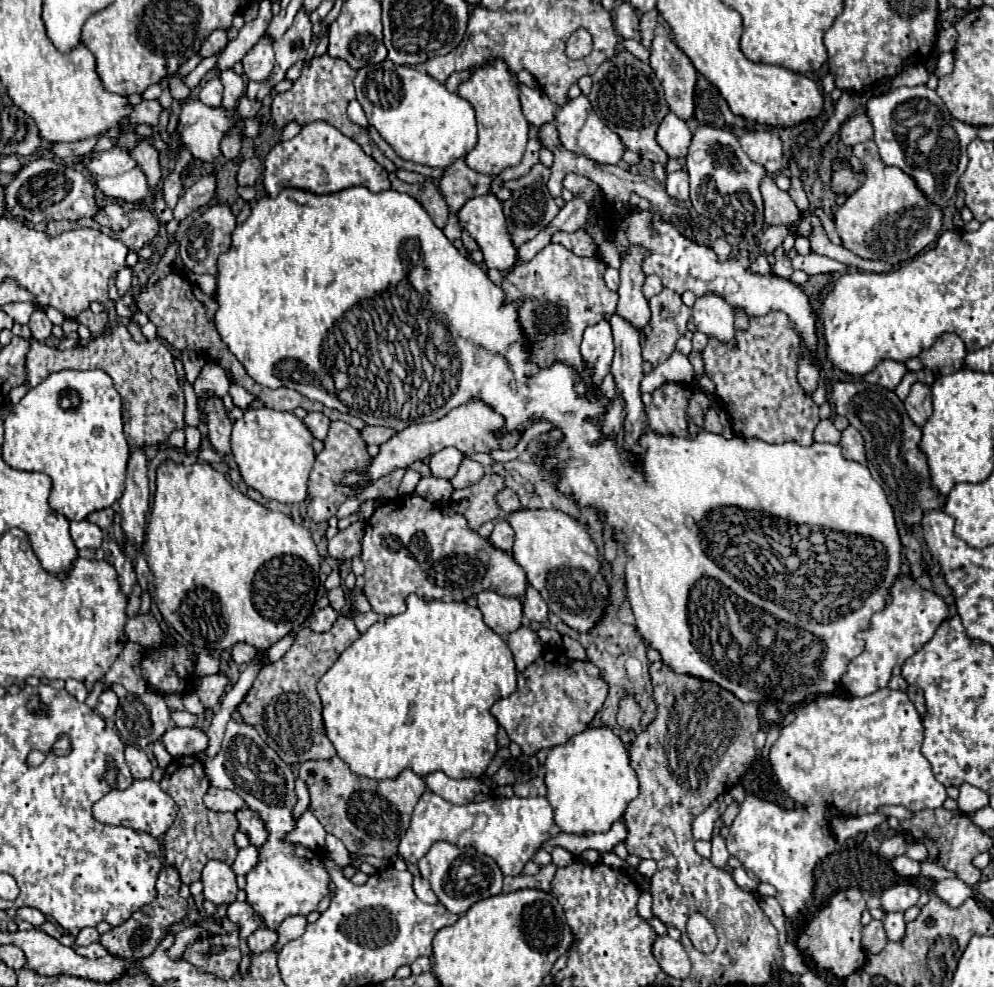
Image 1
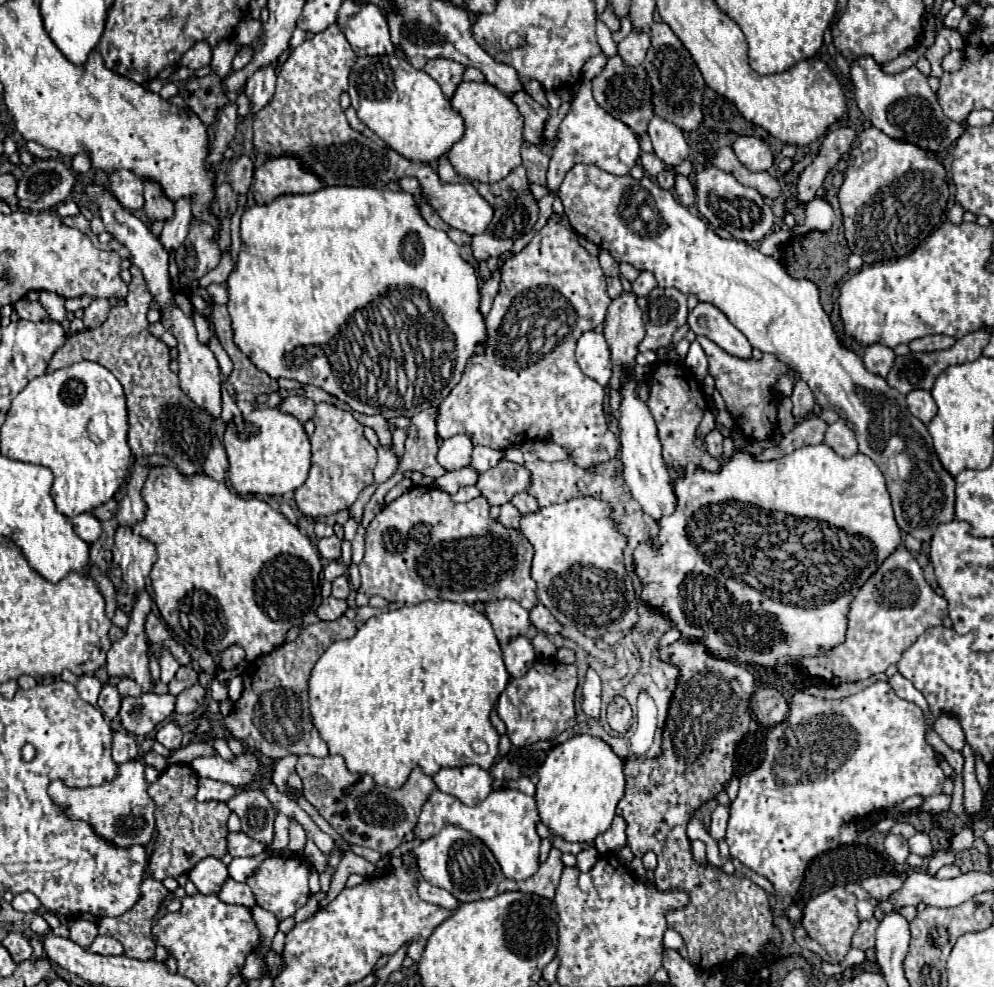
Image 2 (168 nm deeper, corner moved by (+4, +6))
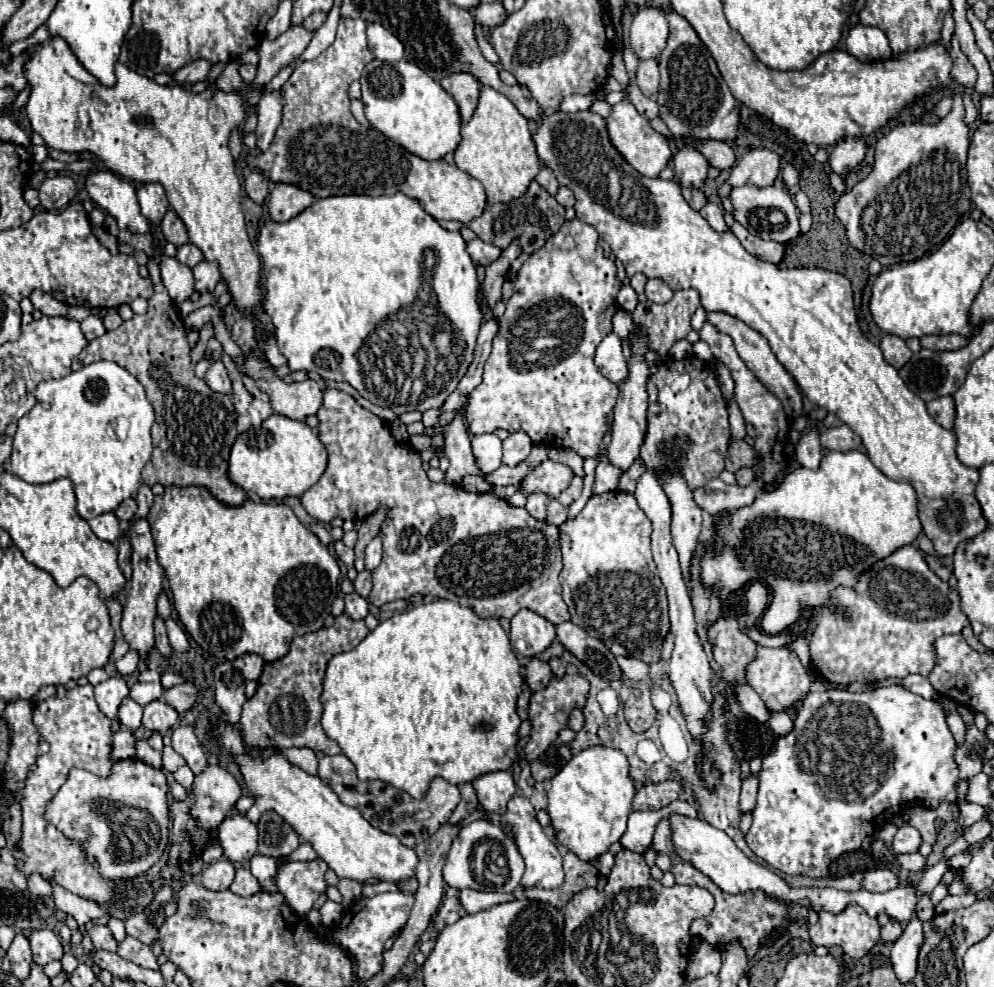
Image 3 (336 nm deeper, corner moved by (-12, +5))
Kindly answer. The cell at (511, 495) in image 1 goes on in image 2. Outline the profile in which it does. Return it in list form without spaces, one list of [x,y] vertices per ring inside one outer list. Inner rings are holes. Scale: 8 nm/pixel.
[[[520,492],[520,494],[516,494],[516,496],[512,496],[512,500],[510,500],[522,514],[528,514],[528,512],[536,512],[538,510],[538,504],[536,504],[536,500],[532,498],[532,496],[528,496],[526,492]]]

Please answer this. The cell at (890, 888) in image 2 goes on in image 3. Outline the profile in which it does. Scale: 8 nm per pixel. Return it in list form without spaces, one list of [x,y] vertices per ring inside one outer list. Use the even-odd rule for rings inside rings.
[[[870,869],[862,875],[862,889],[866,891],[890,891],[898,887],[898,877],[890,869]]]

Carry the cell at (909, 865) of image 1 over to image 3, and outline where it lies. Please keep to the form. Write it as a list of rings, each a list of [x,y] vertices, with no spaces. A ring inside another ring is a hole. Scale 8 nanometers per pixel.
[[[902,825],[902,827],[898,827],[898,831],[894,835],[892,849],[894,849],[894,853],[914,853],[914,851],[918,851],[920,843],[922,843],[920,833],[910,825]]]

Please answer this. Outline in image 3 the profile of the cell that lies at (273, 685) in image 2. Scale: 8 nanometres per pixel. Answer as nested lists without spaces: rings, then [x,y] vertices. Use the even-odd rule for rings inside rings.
[[[342,613],[340,617],[336,617],[336,623],[332,627],[322,627],[316,633],[294,637],[286,657],[264,665],[264,671],[258,679],[256,695],[248,699],[242,707],[240,727],[244,733],[244,741],[270,739],[280,749],[310,747],[314,751],[324,751],[326,755],[338,755],[340,747],[324,733],[320,725],[322,679],[328,661],[336,653],[354,649],[366,635],[368,627],[364,625],[364,621],[354,621]]]

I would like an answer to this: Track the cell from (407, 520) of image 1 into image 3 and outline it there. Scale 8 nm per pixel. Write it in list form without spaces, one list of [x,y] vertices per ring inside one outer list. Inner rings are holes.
[[[326,389],[324,391],[324,403],[318,409],[316,417],[318,417],[318,439],[324,443],[324,447],[328,451],[328,467],[326,467],[324,475],[320,477],[320,481],[302,495],[302,507],[308,511],[308,515],[314,517],[320,523],[330,523],[334,517],[364,520],[364,517],[374,515],[380,507],[386,509],[386,519],[384,519],[384,525],[380,527],[380,535],[382,535],[382,543],[384,543],[384,547],[382,547],[382,561],[380,561],[380,565],[372,573],[374,587],[372,587],[372,591],[368,595],[368,601],[372,605],[382,607],[382,605],[386,605],[390,601],[408,599],[408,597],[412,597],[416,593],[422,593],[422,595],[434,595],[434,597],[442,597],[442,599],[454,601],[454,603],[458,603],[462,607],[470,607],[470,609],[474,609],[474,613],[478,617],[484,617],[484,619],[488,619],[488,617],[494,617],[494,619],[500,619],[500,617],[512,619],[520,609],[530,609],[530,611],[542,615],[544,619],[548,619],[554,625],[570,621],[568,605],[562,601],[562,585],[560,585],[560,579],[558,579],[558,575],[562,571],[562,553],[560,553],[560,541],[558,541],[560,539],[560,529],[558,527],[550,525],[548,521],[534,519],[524,507],[512,507],[508,501],[504,501],[504,499],[500,499],[500,497],[496,497],[492,493],[468,493],[460,485],[438,485],[438,483],[432,483],[426,477],[426,471],[422,469],[420,453],[414,447],[408,447],[408,443],[396,441],[392,437],[392,433],[390,433],[390,425],[386,425],[384,421],[380,421],[374,413],[370,413],[362,405],[358,405],[356,399],[352,395],[348,395],[348,393],[344,393],[344,391]]]

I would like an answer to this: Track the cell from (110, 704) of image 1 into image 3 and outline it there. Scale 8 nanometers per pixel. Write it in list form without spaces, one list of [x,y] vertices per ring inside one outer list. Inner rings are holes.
[[[126,697],[120,705],[120,711],[118,711],[118,719],[124,727],[128,727],[130,731],[136,731],[142,723],[142,705],[138,705],[132,697]]]

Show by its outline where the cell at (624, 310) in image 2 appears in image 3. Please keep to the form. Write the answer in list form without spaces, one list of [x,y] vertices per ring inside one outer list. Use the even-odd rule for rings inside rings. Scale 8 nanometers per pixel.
[[[634,335],[632,339],[632,359],[628,365],[628,377],[618,385],[620,395],[614,407],[614,427],[612,427],[612,441],[608,445],[608,461],[610,465],[618,467],[620,471],[628,471],[630,465],[638,459],[638,449],[646,435],[646,407],[648,407],[648,393],[644,389],[648,381],[648,365],[642,359],[648,351],[648,343],[642,335]]]

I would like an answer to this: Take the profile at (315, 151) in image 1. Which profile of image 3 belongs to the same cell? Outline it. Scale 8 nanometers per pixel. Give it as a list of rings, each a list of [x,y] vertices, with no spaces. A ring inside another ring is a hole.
[[[274,185],[266,201],[270,219],[278,223],[290,221],[312,203],[314,197],[310,193],[304,193],[302,189],[296,189],[294,185]]]

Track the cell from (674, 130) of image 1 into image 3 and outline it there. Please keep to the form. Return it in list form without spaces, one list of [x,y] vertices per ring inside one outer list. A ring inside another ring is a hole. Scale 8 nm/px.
[[[678,147],[674,153],[674,173],[680,187],[700,189],[706,181],[708,161],[692,147]]]

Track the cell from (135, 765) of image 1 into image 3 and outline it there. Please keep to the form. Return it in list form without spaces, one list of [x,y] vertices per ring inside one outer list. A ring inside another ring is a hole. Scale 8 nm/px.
[[[118,729],[112,735],[112,757],[114,759],[128,759],[134,757],[134,745],[136,745],[136,737],[132,735],[132,731],[128,729]]]

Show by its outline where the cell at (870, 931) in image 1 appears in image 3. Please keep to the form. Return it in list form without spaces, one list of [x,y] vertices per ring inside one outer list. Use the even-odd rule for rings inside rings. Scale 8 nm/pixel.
[[[890,919],[890,923],[882,927],[882,935],[880,935],[880,939],[882,939],[882,941],[890,941],[890,943],[894,943],[900,935],[902,935],[902,925],[900,925],[898,921]]]

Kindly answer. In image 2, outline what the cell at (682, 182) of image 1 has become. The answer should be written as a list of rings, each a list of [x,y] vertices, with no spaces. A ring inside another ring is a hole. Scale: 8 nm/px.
[[[676,174],[676,178],[674,178],[674,192],[676,192],[678,200],[680,200],[684,206],[694,204],[694,186],[692,186],[692,182],[690,182],[686,176]]]

